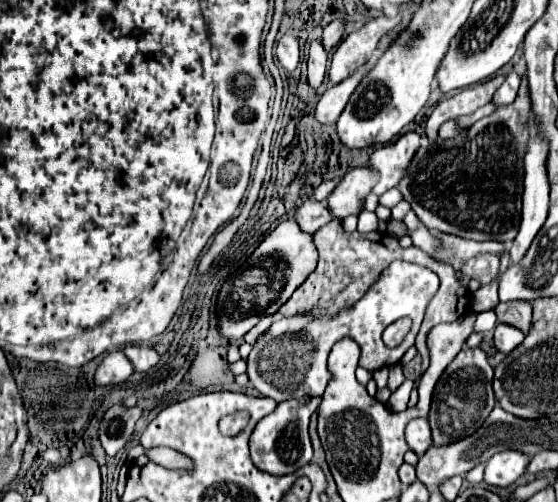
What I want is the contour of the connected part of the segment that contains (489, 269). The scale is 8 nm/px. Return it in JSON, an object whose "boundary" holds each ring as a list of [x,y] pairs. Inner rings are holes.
{"boundary":[[[478,255],[478,257],[470,259],[466,263],[466,267],[462,267],[462,273],[466,273],[472,279],[478,279],[480,287],[482,287],[482,285],[490,285],[496,279],[498,267],[500,267],[500,257],[496,257],[496,255]]]}

